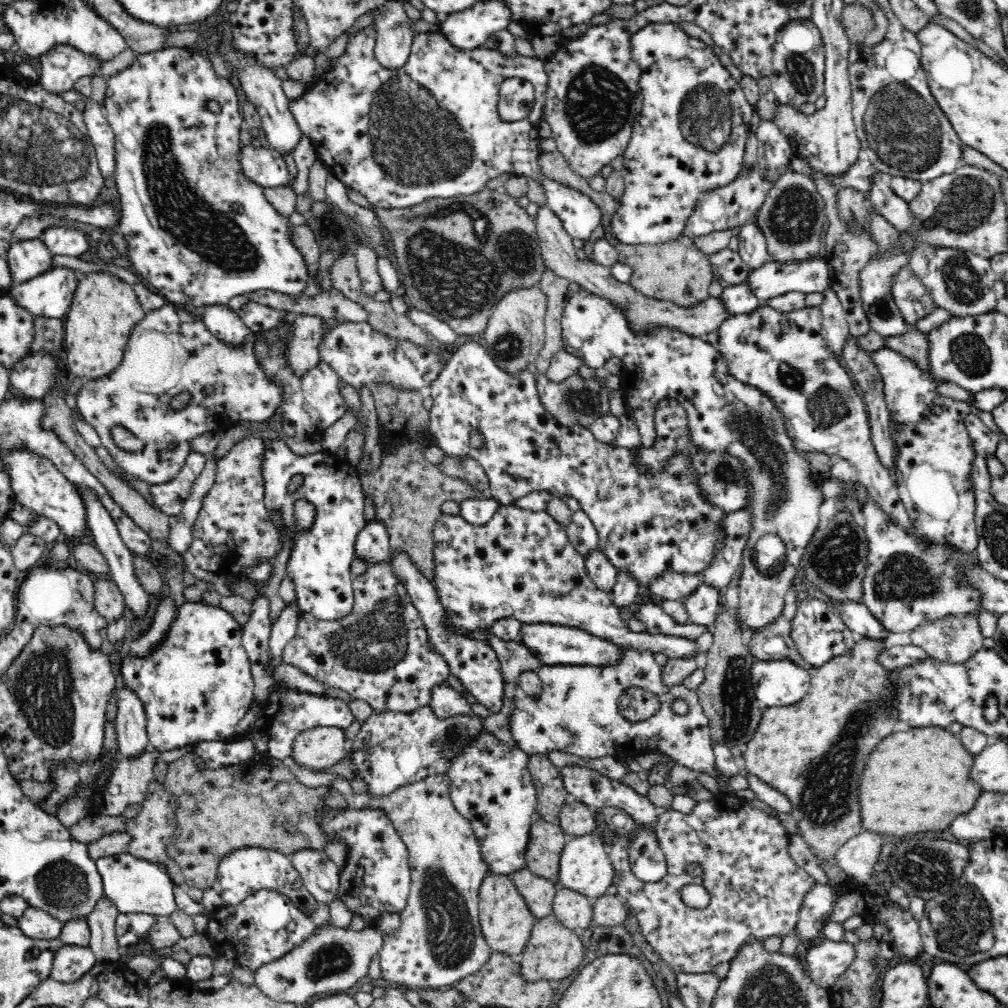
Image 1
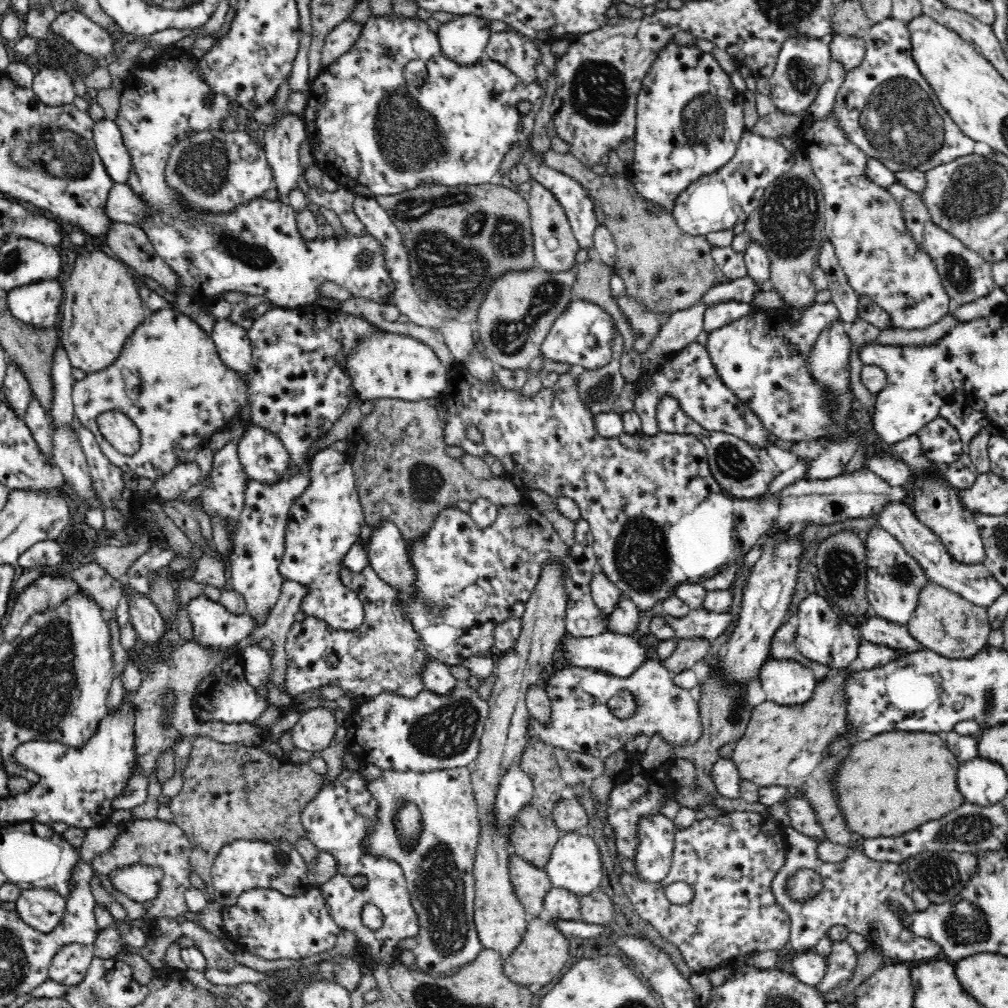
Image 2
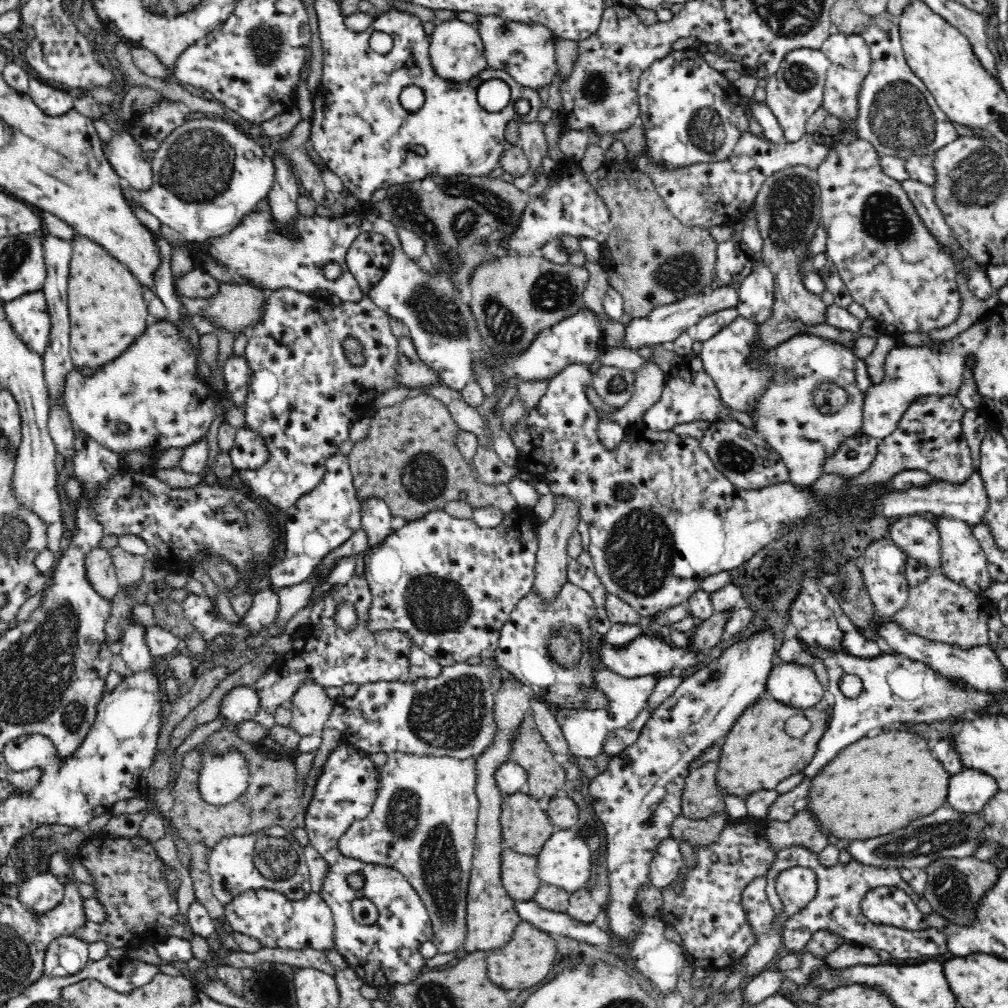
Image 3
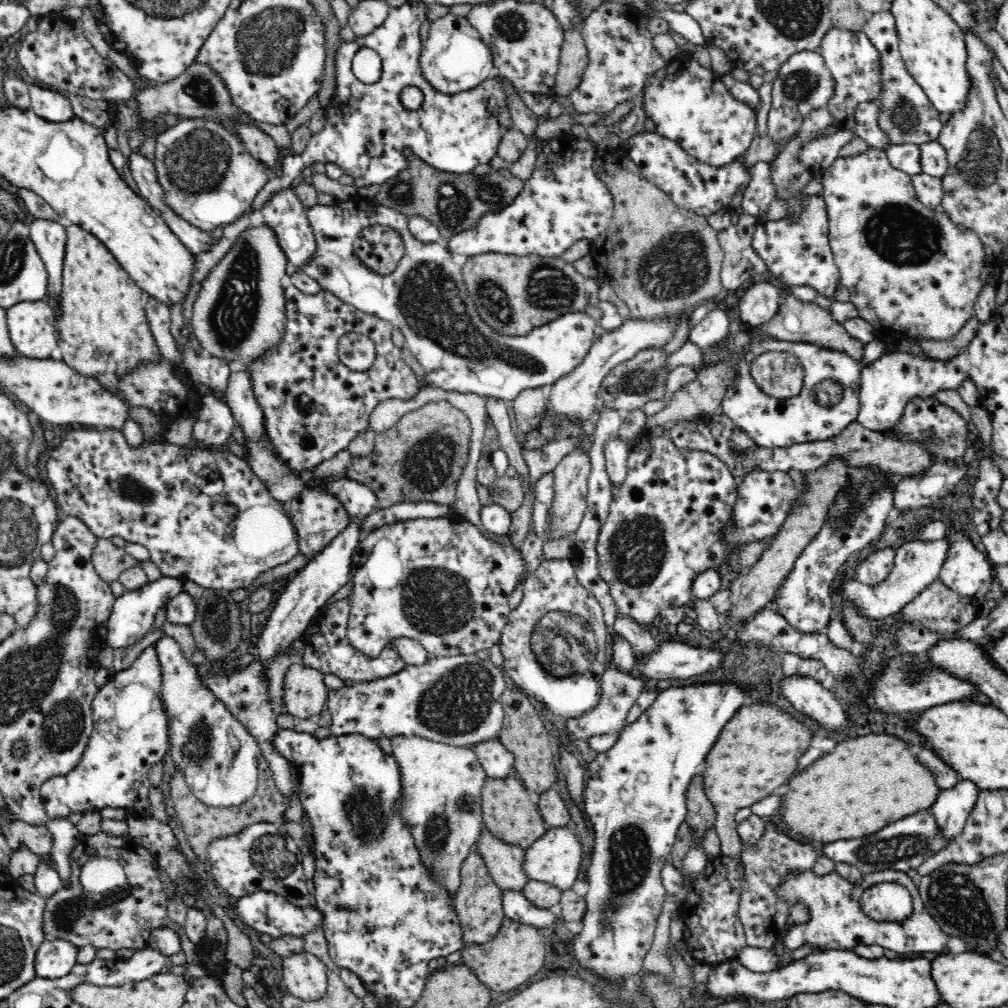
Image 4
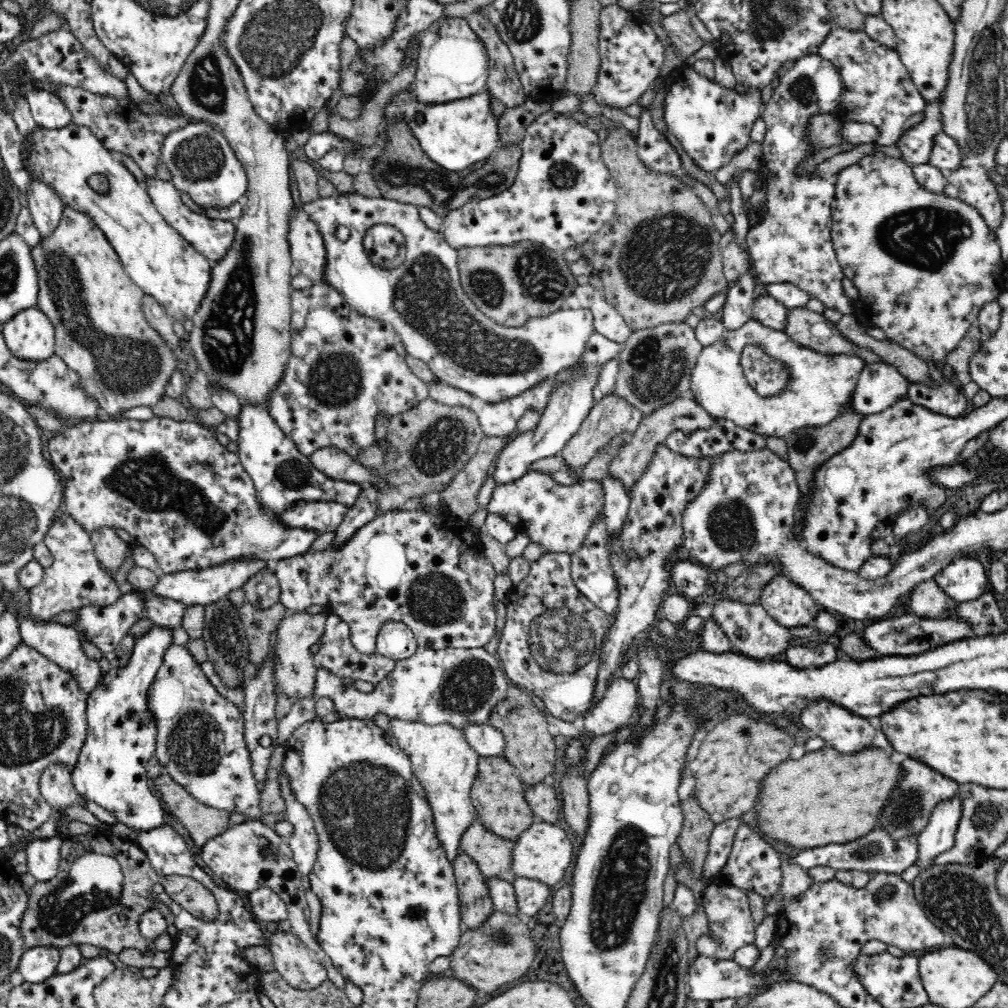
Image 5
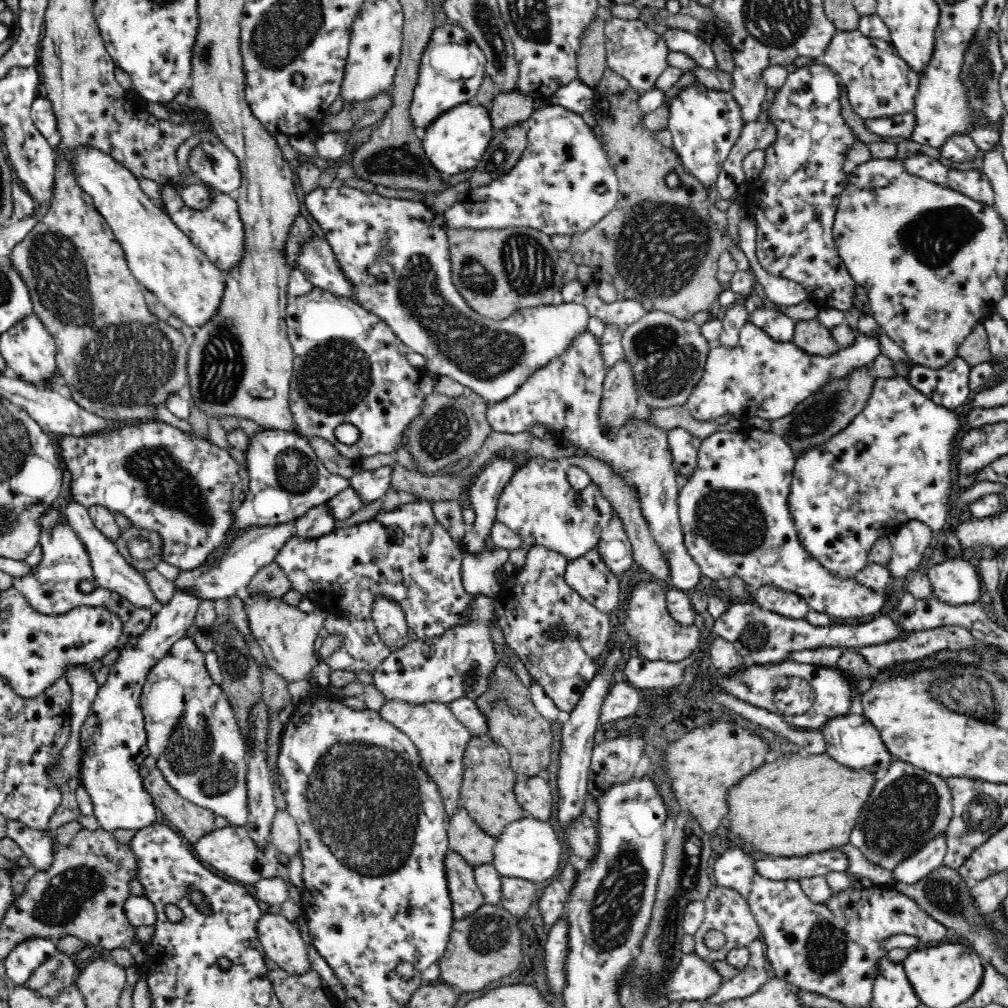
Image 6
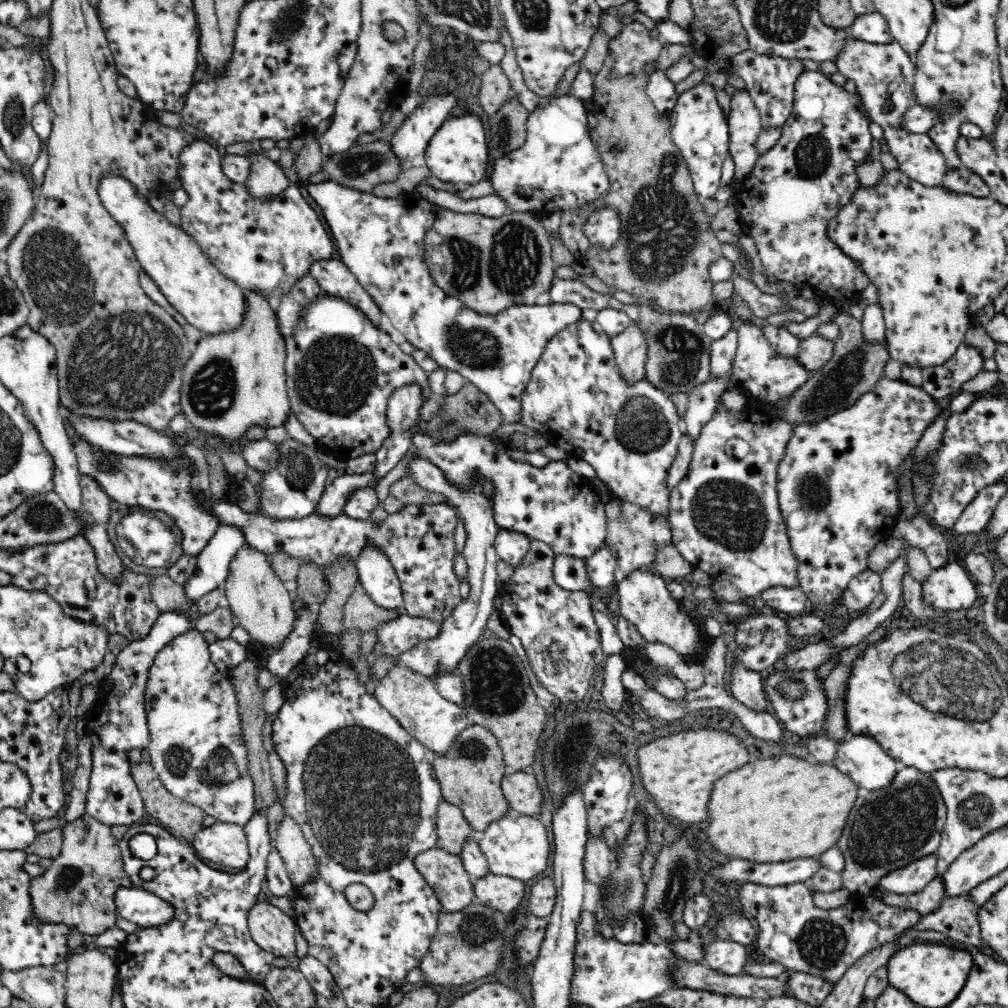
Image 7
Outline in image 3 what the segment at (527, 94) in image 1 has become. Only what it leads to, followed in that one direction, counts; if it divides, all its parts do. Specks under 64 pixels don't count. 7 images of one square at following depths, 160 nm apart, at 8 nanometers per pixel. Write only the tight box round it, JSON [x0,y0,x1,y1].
[475,16,559,90]

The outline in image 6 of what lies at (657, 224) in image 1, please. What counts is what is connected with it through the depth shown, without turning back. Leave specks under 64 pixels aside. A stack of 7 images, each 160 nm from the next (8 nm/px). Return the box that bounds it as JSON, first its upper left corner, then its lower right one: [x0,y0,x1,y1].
[667,81,746,188]

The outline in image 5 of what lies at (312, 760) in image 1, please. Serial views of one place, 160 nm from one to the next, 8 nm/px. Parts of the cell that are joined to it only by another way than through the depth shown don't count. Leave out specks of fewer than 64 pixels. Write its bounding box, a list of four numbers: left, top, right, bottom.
[273,611,328,702]

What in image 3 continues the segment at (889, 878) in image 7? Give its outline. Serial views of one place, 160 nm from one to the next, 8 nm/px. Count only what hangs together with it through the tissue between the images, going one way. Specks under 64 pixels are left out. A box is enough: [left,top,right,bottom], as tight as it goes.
[948,768,1000,813]

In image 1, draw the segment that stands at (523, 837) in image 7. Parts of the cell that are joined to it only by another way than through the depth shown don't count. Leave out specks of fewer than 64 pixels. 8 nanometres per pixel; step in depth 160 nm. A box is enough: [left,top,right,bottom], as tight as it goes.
[558,833,614,900]

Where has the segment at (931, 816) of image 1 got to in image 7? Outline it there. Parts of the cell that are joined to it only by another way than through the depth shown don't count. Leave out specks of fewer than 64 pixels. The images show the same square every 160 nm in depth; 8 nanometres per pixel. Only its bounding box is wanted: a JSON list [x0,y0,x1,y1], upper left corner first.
[708,755,856,862]

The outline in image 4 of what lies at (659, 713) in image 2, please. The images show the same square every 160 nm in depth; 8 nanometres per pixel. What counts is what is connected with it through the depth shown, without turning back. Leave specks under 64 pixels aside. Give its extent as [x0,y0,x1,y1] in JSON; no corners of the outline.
[564,667,645,742]

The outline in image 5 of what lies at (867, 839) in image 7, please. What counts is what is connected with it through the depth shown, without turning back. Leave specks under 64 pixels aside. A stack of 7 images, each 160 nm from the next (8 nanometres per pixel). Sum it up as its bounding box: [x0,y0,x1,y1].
[878,756,960,839]

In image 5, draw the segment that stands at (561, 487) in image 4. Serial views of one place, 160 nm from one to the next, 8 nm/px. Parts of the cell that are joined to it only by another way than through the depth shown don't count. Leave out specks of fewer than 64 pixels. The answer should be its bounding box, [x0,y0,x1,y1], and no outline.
[560,394,644,485]

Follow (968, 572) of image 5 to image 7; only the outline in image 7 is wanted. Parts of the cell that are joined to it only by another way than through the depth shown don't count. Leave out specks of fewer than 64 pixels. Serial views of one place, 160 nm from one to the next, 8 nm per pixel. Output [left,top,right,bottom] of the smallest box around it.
[922,562,978,612]

